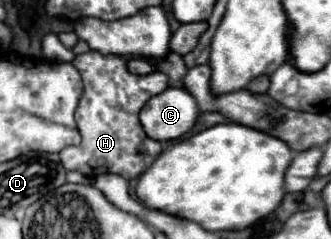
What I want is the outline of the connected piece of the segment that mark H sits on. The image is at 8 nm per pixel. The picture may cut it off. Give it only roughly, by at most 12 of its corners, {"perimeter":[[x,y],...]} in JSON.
{"perimeter":[[79,54],[75,112],[83,140],[67,170],[125,180],[145,168],[139,112],[167,88],[131,76],[121,56]]}

